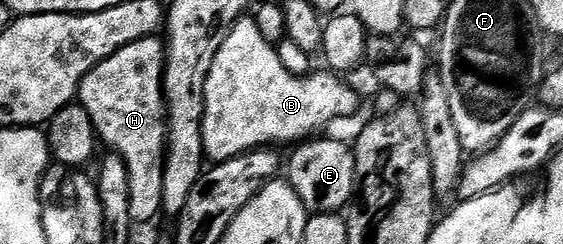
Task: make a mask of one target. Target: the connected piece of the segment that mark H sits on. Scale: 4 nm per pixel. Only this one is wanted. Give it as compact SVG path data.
M158 35L146 36L137 42L129 42L129 46L121 46L109 58L105 58L105 62L101 62L97 66L93 66L93 70L89 70L89 74L85 74L85 78L79 87L78 103L83 106L92 119L92 126L95 128L95 135L100 141L103 140L108 144L110 151L114 155L122 156L127 173L129 174L129 214L132 221L136 225L147 224L150 220L155 220L161 216L163 212L163 155L167 149L167 100L163 96L163 69L167 62L167 54L165 44Z

